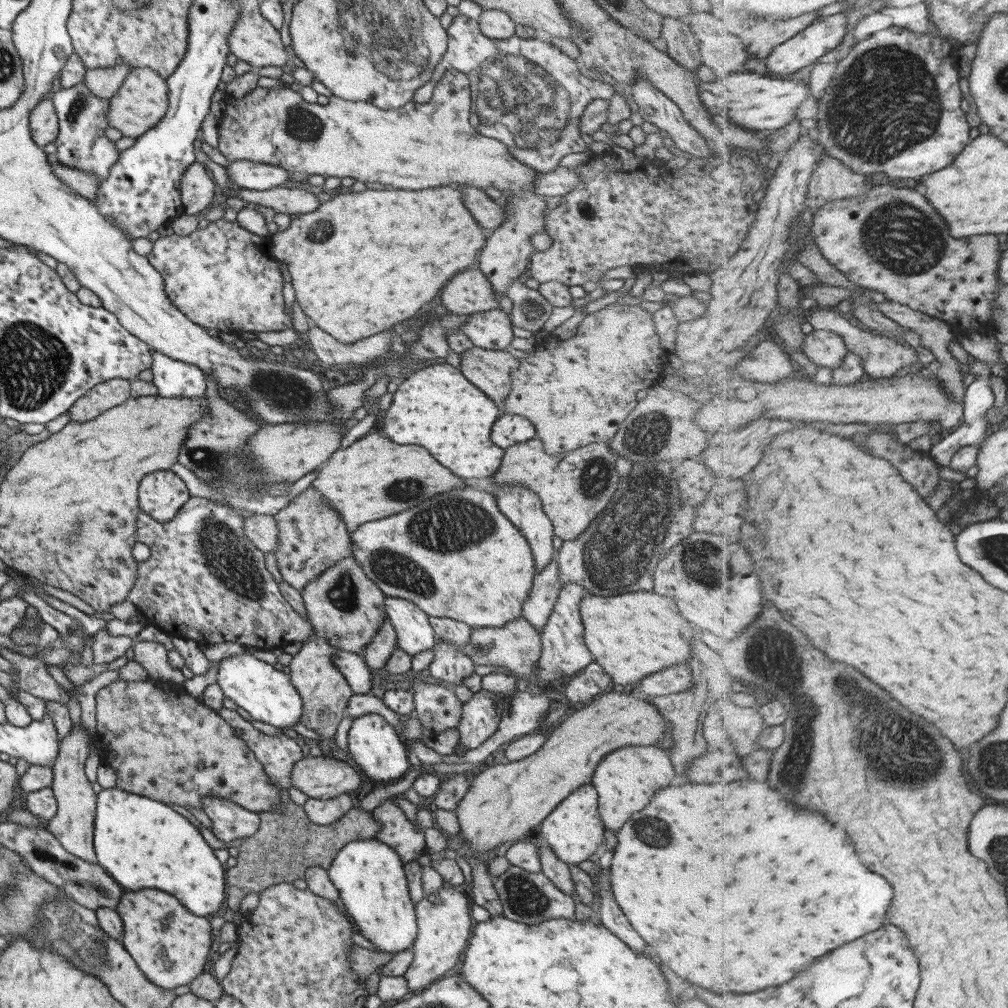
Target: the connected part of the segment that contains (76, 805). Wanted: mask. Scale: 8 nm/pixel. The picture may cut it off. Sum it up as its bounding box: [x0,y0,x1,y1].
[47,726,96,864]

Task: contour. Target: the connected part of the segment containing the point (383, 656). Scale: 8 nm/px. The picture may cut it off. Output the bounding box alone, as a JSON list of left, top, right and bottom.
[359,618,396,671]

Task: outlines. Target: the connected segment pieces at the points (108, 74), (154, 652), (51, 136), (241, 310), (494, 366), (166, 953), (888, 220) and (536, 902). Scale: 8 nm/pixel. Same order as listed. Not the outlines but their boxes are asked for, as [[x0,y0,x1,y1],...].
[[82,64,131,100],[133,642,185,686],[28,96,58,147],[145,218,291,334],[458,346,519,403],[115,888,212,989],[810,184,1004,331],[493,865,576,925]]

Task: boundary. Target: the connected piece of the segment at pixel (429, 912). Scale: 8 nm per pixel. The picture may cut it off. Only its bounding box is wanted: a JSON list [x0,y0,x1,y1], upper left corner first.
[403,884,471,994]

